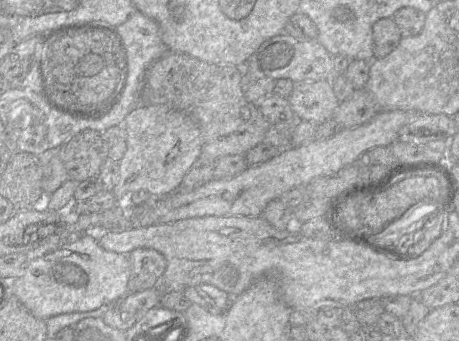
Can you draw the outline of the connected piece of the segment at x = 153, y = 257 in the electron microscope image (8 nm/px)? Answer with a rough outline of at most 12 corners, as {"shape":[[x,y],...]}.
{"shape":[[150,248],[134,249],[128,293],[158,287],[167,266]]}

